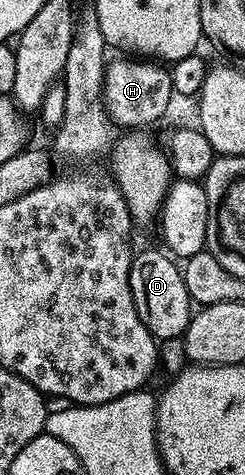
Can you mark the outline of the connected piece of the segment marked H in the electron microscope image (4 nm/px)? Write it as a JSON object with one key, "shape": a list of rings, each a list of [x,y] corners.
{"shape":[[[146,58],[111,59],[106,65],[106,77],[102,83],[102,102],[106,105],[106,114],[115,125],[123,124],[123,129],[138,130],[142,124],[154,124],[170,108],[170,100],[175,99],[174,87],[170,81],[169,71],[161,63],[151,62]]]}

